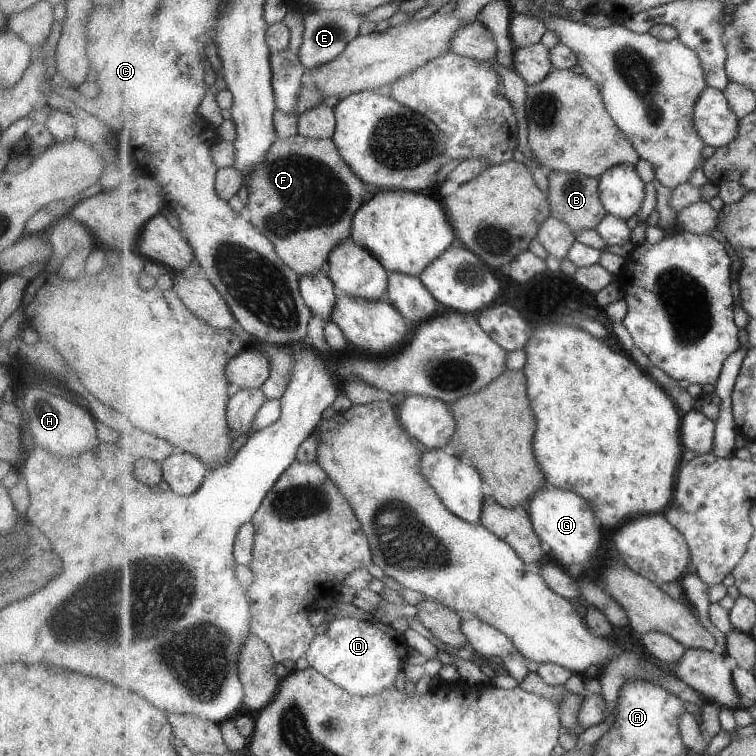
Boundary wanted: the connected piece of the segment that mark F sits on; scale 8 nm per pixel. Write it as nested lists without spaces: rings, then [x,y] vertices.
[[[301,134],[278,139],[265,160],[247,180],[247,201],[244,215],[276,247],[277,254],[300,276],[326,270],[329,254],[337,244],[352,238],[353,217],[364,205],[367,184],[361,180],[343,158],[337,143],[331,140],[313,140]]]

